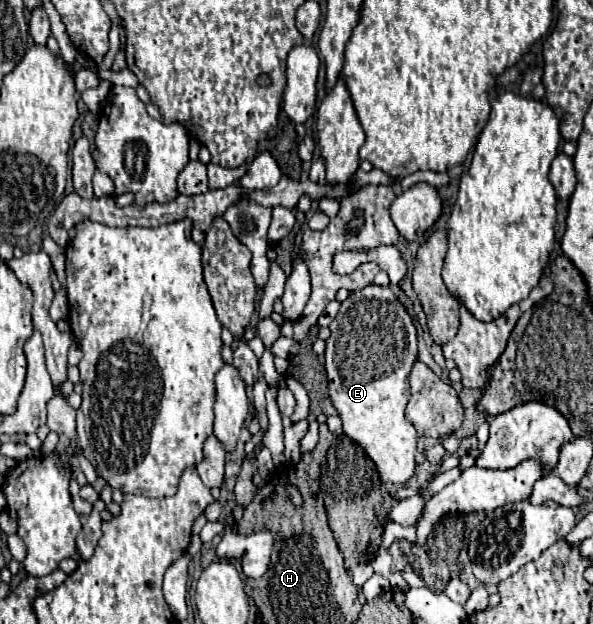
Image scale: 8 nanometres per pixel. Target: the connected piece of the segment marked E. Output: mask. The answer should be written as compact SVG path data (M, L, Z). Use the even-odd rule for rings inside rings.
M371 284L369 288L363 288L361 292L351 292L349 298L345 302L341 302L341 308L339 308L339 314L335 316L335 320L331 322L331 338L327 340L327 350L325 350L325 366L327 366L327 378L329 378L329 398L337 410L337 414L341 416L343 420L343 432L355 440L365 452L367 456L373 460L377 472L379 472L379 480L381 482L391 482L391 484L405 484L413 474L415 474L415 446L417 446L417 432L413 428L413 424L409 424L409 420L405 418L405 406L409 402L409 372L413 368L413 362L417 360L417 332L415 332L415 326L405 310L405 306L395 298L395 294L389 290L389 288L381 288L381 286L375 286Z

